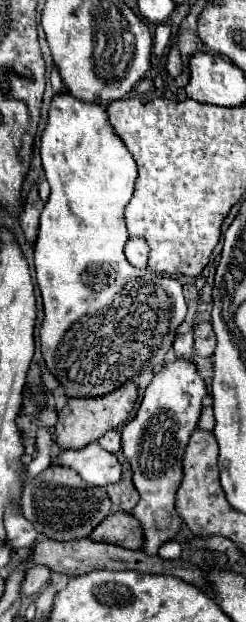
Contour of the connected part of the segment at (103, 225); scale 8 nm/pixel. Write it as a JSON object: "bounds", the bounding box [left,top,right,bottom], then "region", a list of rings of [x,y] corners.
{"bounds":[34,90,186,398],"region":[[[66,90],[56,94],[50,102],[48,122],[46,122],[44,132],[42,132],[40,156],[42,156],[42,168],[46,172],[46,180],[48,180],[50,190],[52,190],[50,198],[46,200],[44,210],[40,214],[40,228],[38,228],[38,236],[36,236],[36,244],[34,244],[34,248],[36,248],[36,252],[34,252],[36,282],[38,282],[38,288],[42,292],[42,300],[44,300],[44,322],[40,326],[40,342],[42,342],[44,362],[56,374],[56,378],[60,380],[60,384],[68,396],[76,396],[76,398],[102,396],[102,394],[108,394],[108,392],[116,390],[118,386],[122,386],[134,374],[138,374],[146,368],[156,368],[164,360],[164,356],[172,348],[176,328],[184,322],[184,316],[186,316],[186,302],[182,296],[182,284],[170,276],[154,274],[148,268],[146,270],[132,268],[124,256],[124,244],[128,242],[128,232],[126,232],[126,224],[124,224],[124,208],[132,198],[136,176],[138,176],[138,166],[134,164],[134,158],[130,156],[126,144],[122,144],[122,138],[118,138],[114,128],[110,128],[106,108],[102,108],[102,104],[86,104],[82,100],[74,100],[70,96],[70,92],[66,92]]]}

